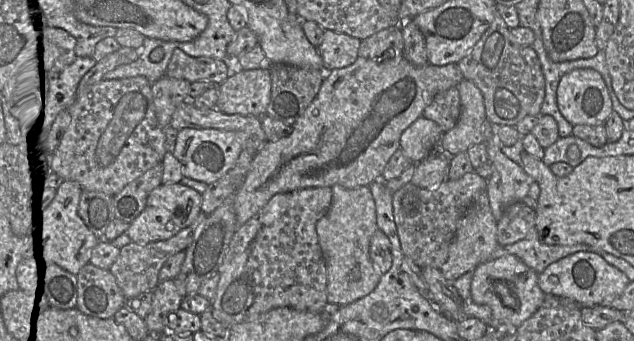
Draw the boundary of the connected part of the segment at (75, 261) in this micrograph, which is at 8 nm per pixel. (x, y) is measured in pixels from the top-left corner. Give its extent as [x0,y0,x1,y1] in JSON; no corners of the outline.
[34,180,100,275]

